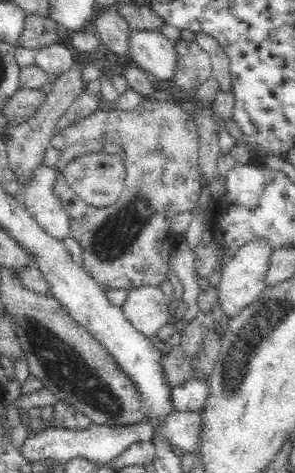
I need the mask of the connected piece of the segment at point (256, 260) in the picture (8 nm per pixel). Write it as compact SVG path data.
M266 237L251 239L251 241L241 245L240 249L235 251L221 267L218 303L229 319L239 315L239 312L255 301L268 286L265 281L266 271L269 269L270 257L274 249L275 247Z

